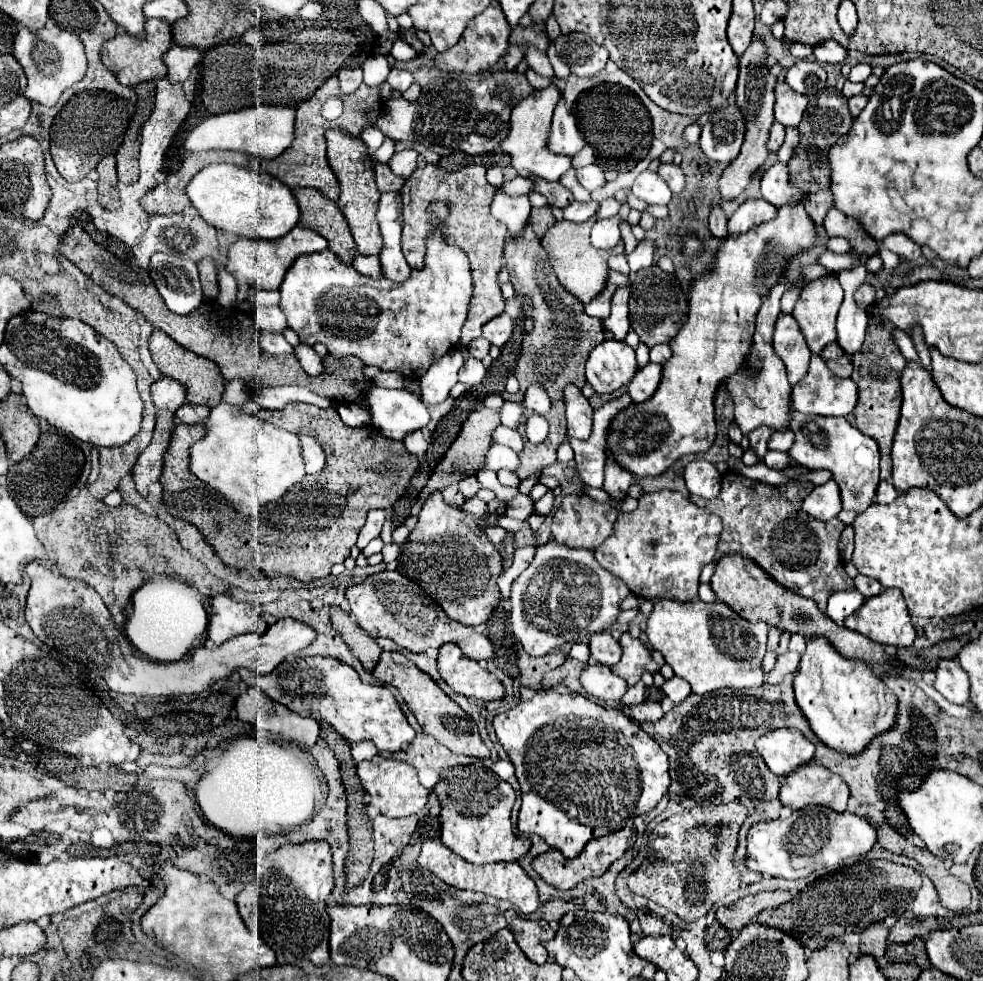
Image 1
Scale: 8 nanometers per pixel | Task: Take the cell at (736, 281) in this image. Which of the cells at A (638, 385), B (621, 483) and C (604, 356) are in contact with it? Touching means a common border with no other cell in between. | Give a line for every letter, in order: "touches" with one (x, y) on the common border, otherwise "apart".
A: touches (655, 391)
B: touches (621, 464)
C: apart

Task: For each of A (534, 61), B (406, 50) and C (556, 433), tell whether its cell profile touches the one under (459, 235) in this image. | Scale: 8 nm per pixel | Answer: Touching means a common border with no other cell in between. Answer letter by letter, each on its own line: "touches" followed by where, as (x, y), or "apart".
A: apart
B: apart
C: touches (502, 252)

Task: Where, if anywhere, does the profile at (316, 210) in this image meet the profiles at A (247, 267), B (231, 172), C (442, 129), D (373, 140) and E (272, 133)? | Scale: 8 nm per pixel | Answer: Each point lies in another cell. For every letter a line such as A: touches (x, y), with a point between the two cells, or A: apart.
A: touches (315, 232)
B: touches (298, 206)
C: apart
D: apart
E: apart

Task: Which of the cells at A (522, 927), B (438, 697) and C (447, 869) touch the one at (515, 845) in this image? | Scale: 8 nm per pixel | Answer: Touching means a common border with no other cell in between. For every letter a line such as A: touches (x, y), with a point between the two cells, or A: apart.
A: apart
B: touches (476, 757)
C: touches (470, 862)

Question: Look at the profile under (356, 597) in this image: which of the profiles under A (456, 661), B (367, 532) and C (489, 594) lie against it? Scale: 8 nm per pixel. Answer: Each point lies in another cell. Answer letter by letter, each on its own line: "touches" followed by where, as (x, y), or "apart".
A: touches (460, 649)
B: apart
C: touches (434, 600)

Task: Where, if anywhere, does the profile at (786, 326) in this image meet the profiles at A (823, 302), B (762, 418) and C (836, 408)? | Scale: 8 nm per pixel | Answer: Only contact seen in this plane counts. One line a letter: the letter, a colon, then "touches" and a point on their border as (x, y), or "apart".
A: touches (801, 333)
B: touches (777, 353)
C: touches (805, 373)

